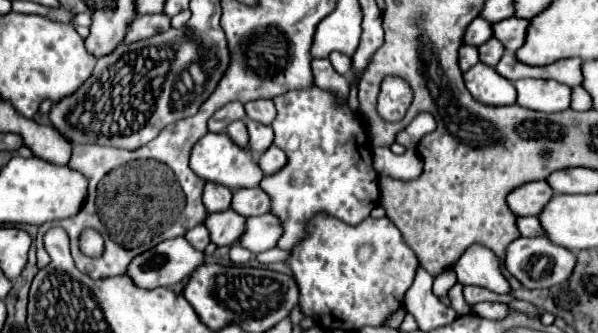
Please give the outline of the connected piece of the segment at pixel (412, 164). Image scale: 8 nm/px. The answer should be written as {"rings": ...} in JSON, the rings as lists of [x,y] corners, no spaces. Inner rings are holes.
{"rings":[[[374,148],[374,168],[378,174],[388,174],[390,178],[396,180],[416,180],[422,174],[422,158],[418,154],[416,148],[408,148],[402,156],[396,156],[394,152],[390,152],[390,148]]]}

